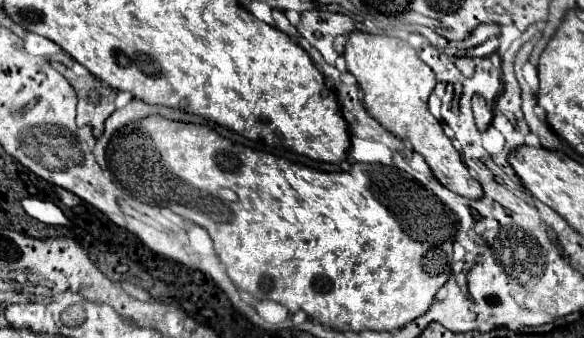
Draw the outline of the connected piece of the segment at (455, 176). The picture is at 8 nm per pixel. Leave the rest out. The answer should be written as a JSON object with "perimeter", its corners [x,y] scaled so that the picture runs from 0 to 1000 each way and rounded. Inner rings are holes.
{"perimeter":[[[606,92],[596,104],[596,127],[589,133],[589,175],[596,210],[610,228],[623,275],[627,328],[647,364],[654,364],[661,388],[692,417],[702,417],[709,447],[726,464],[743,524],[764,559],[801,589],[822,589],[829,577],[825,547],[805,518],[788,453],[760,399],[757,364],[750,364],[743,340],[733,328],[733,281],[743,263],[747,228],[740,204],[716,169],[716,157],[695,127],[685,133],[675,109]]]}

